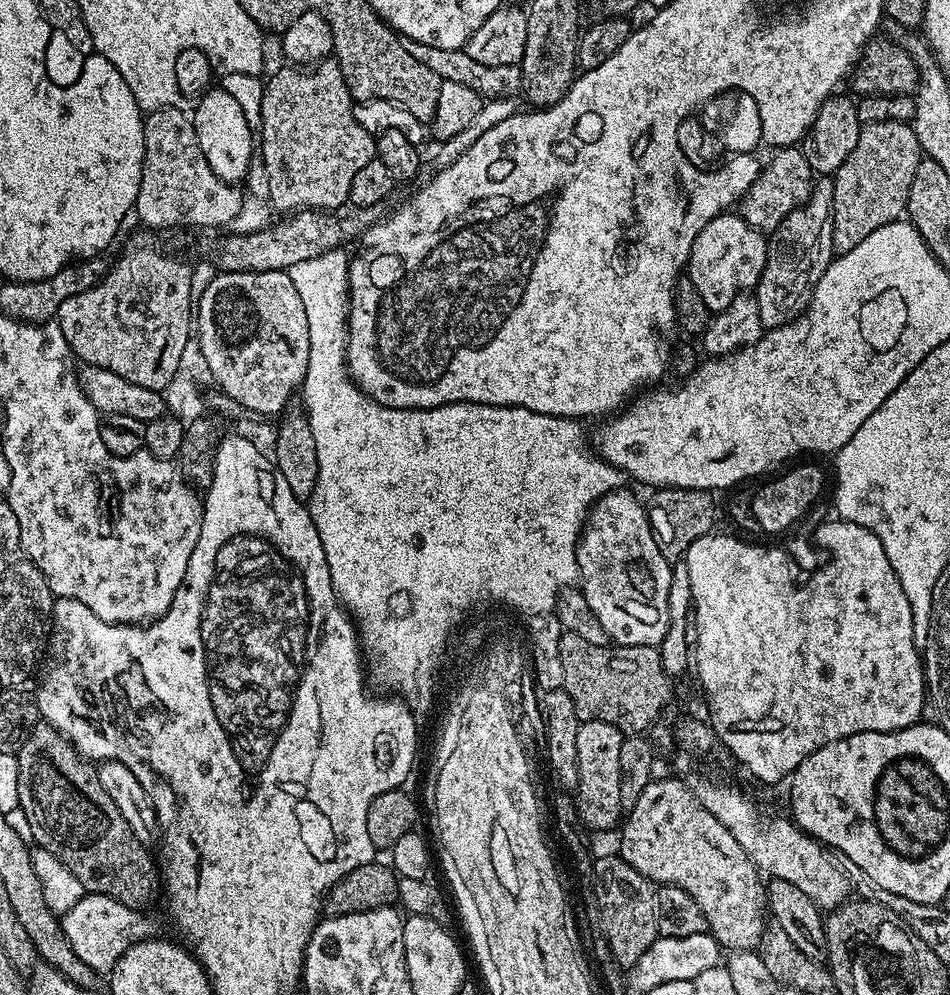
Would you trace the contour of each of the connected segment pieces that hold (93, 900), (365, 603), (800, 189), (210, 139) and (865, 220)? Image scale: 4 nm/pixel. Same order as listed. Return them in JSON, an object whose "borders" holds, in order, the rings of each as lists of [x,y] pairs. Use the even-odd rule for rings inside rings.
{"borders":[[[[89,892],[69,912],[63,913],[59,925],[70,950],[74,950],[74,954],[82,958],[82,962],[90,966],[92,972],[108,974],[127,948],[134,946],[136,941],[149,939],[153,935],[152,920],[144,915],[148,914],[128,908],[109,896]]],[[[344,250],[323,252],[318,258],[298,262],[287,269],[302,306],[306,306],[306,326],[310,330],[310,362],[302,385],[303,407],[306,409],[308,425],[314,434],[314,446],[318,450],[318,482],[306,507],[322,538],[322,550],[326,550],[326,566],[330,566],[330,582],[336,591],[337,601],[352,617],[360,638],[360,646],[366,657],[366,668],[376,675],[380,684],[393,688],[413,713],[421,714],[434,700],[430,696],[430,673],[434,658],[440,653],[442,634],[447,622],[455,622],[458,610],[470,602],[471,597],[486,596],[495,592],[502,593],[502,599],[521,606],[521,613],[529,617],[551,613],[556,600],[566,588],[579,581],[576,545],[584,531],[588,512],[596,501],[607,492],[623,489],[626,483],[624,473],[613,464],[601,460],[595,451],[588,452],[584,445],[584,432],[577,421],[562,416],[538,414],[525,408],[507,408],[493,404],[442,404],[439,408],[390,408],[382,410],[382,404],[374,402],[352,380],[342,367],[342,358],[348,345],[348,265],[349,253]]],[[[799,147],[777,148],[771,154],[772,161],[761,167],[760,175],[750,186],[748,195],[738,204],[739,215],[743,216],[744,221],[754,230],[765,234],[772,233],[791,212],[807,202],[814,183],[813,170]]],[[[220,86],[205,91],[198,102],[200,105],[197,106],[196,113],[191,113],[190,119],[196,127],[196,137],[202,146],[202,154],[206,162],[210,162],[210,170],[214,170],[214,174],[218,174],[218,178],[223,180],[243,181],[254,157],[253,125],[248,123],[237,99],[224,92]]],[[[887,120],[865,124],[858,135],[854,150],[842,163],[840,169],[831,177],[834,186],[832,199],[832,250],[833,253],[849,252],[862,242],[862,238],[870,238],[878,226],[889,224],[905,215],[910,182],[914,182],[914,170],[918,170],[918,162],[922,158],[920,143],[914,134],[911,123],[902,120]]]]}

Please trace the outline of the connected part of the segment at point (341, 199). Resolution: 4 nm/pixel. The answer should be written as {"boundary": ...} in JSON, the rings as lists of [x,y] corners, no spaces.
{"boundary":[[[335,58],[321,60],[311,70],[283,67],[264,84],[258,123],[258,156],[263,160],[269,178],[271,207],[281,208],[284,214],[293,210],[340,210],[336,208],[349,203],[350,182],[354,182],[354,174],[376,156],[376,141],[358,124],[352,95]]]}

